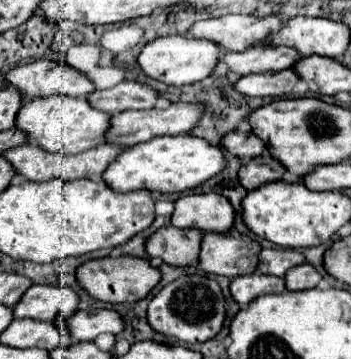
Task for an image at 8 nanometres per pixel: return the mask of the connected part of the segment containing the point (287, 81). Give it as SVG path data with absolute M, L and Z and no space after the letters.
M292 69L280 73L250 73L236 81L234 89L248 97L280 97L288 95L300 79Z

